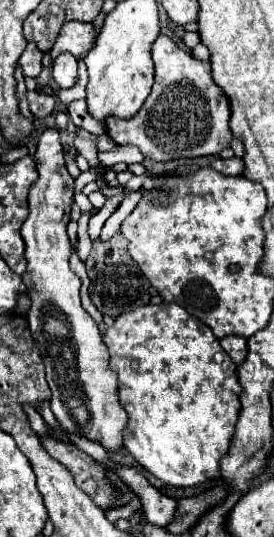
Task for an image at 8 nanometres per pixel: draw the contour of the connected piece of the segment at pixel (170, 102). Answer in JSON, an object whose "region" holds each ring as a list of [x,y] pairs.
{"region":[[[158,35],[152,45],[154,85],[142,109],[132,119],[110,119],[108,135],[118,145],[136,145],[146,159],[172,161],[202,155],[218,155],[232,141],[228,127],[230,107],[224,93],[212,83],[208,61],[196,61],[188,49],[166,35]]]}

